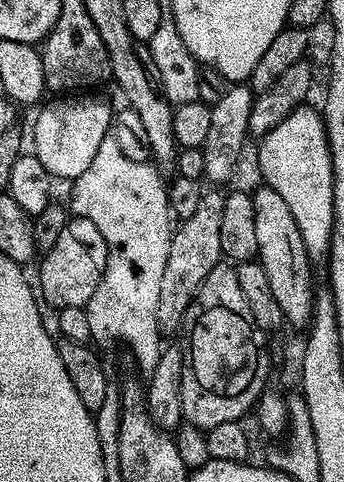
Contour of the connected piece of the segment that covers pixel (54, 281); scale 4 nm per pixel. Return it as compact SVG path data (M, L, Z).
M73 216L70 219L70 222L54 236L53 243L50 244L49 251L46 252L45 259L41 262L41 290L39 286L39 294L44 301L46 298L53 305L54 311L86 306L91 300L91 296L95 296L95 288L99 288L99 284L103 280L103 272L107 268L109 249L107 248L107 240L103 240L99 228L95 228L95 224L91 224L89 218Z

